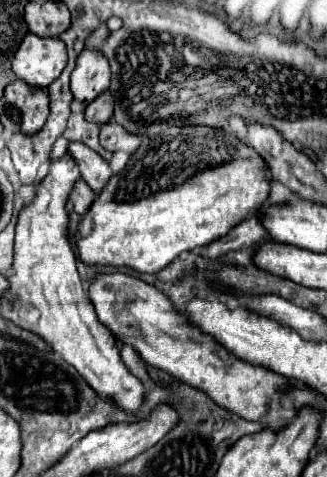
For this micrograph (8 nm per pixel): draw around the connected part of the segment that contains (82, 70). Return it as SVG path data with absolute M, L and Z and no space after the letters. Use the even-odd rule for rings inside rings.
M83 49L77 67L71 73L71 93L83 105L91 103L103 89L109 87L111 67L103 51Z

